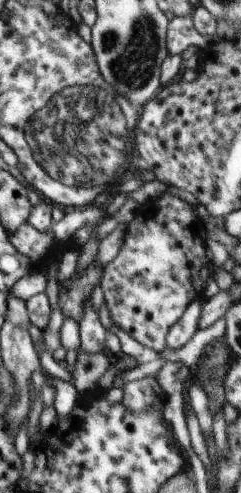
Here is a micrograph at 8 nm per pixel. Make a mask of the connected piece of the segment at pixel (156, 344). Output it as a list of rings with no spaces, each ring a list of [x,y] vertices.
[[[166,191],[152,200],[150,207],[150,216],[140,212],[140,220],[133,219],[129,224],[124,244],[118,255],[105,266],[100,285],[114,324],[140,344],[161,353],[167,347],[170,327],[176,324],[193,300],[202,298],[206,282],[214,276],[216,266],[207,255],[206,228],[190,204]]]

